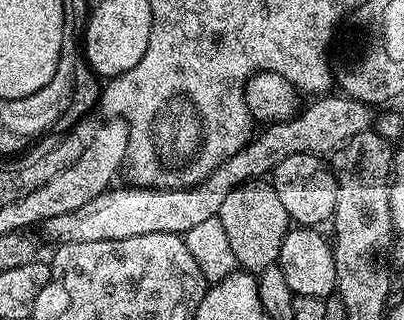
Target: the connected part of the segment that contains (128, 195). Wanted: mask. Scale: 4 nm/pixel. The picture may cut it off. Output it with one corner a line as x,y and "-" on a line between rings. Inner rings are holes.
326,93
318,99
310,108
301,110
298,115
293,119
286,119
283,121
274,121
269,124
270,127
267,131
262,131
253,136
250,142
246,146
241,147
232,157
225,159
221,165
217,167
213,173
206,178
203,183
198,183
194,187
187,187
186,190
181,191
180,189
156,189
155,187
136,187
133,185
125,185
126,187
115,186
113,189
107,189
104,193
100,193
100,197
92,197
92,201
88,201
86,205
80,205
80,209
72,209
70,213
60,213
58,217
48,217
40,227
41,230
46,230
46,235
53,241
58,243
71,243
72,241
124,241
124,237
140,237
144,233
172,233
173,235
185,236
195,225
201,225
203,221
208,221
209,219
215,218
217,216
220,205
224,205
224,197
228,197
228,193
232,193
232,189
236,189
241,183
249,183
251,179
260,179
269,176
273,172
276,165
280,165
280,161
285,161
286,158
292,157
296,153
308,153
309,155
320,155
323,157
329,156
331,153
338,150
339,147
343,145
352,137
356,137
356,133
364,133
365,131
371,130
372,124
370,123
374,119
371,104
361,103
358,99
352,99
347,97
345,94
339,93
339,95
334,95
335,93

